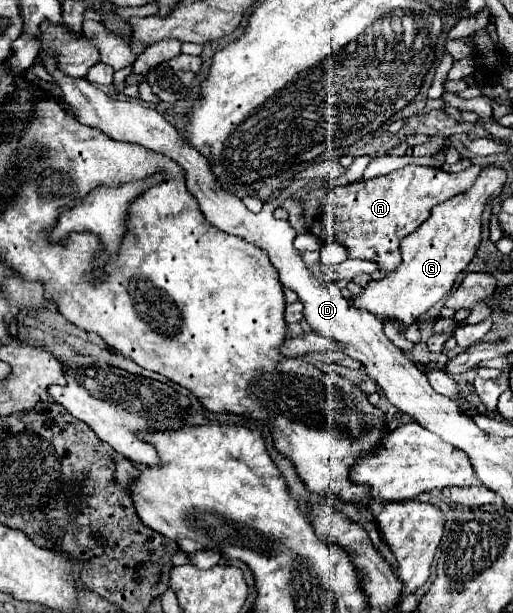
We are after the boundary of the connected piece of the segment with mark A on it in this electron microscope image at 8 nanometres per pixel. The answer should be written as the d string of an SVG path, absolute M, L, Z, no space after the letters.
M409 164L387 176L357 180L337 188L311 190L305 196L305 220L309 232L315 234L323 244L339 242L347 248L349 258L373 260L379 264L379 270L389 272L399 266L401 240L415 232L415 228L429 218L435 204L471 188L479 172L479 166L449 174L441 168Z

